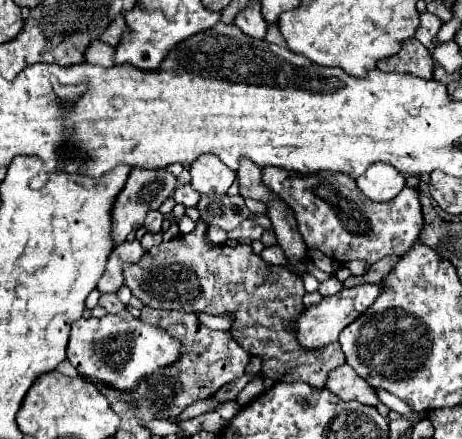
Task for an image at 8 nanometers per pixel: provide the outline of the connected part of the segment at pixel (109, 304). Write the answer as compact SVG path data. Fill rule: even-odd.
M101 294L99 306L103 306L107 312L119 312L125 308L125 304L117 298L117 294Z

